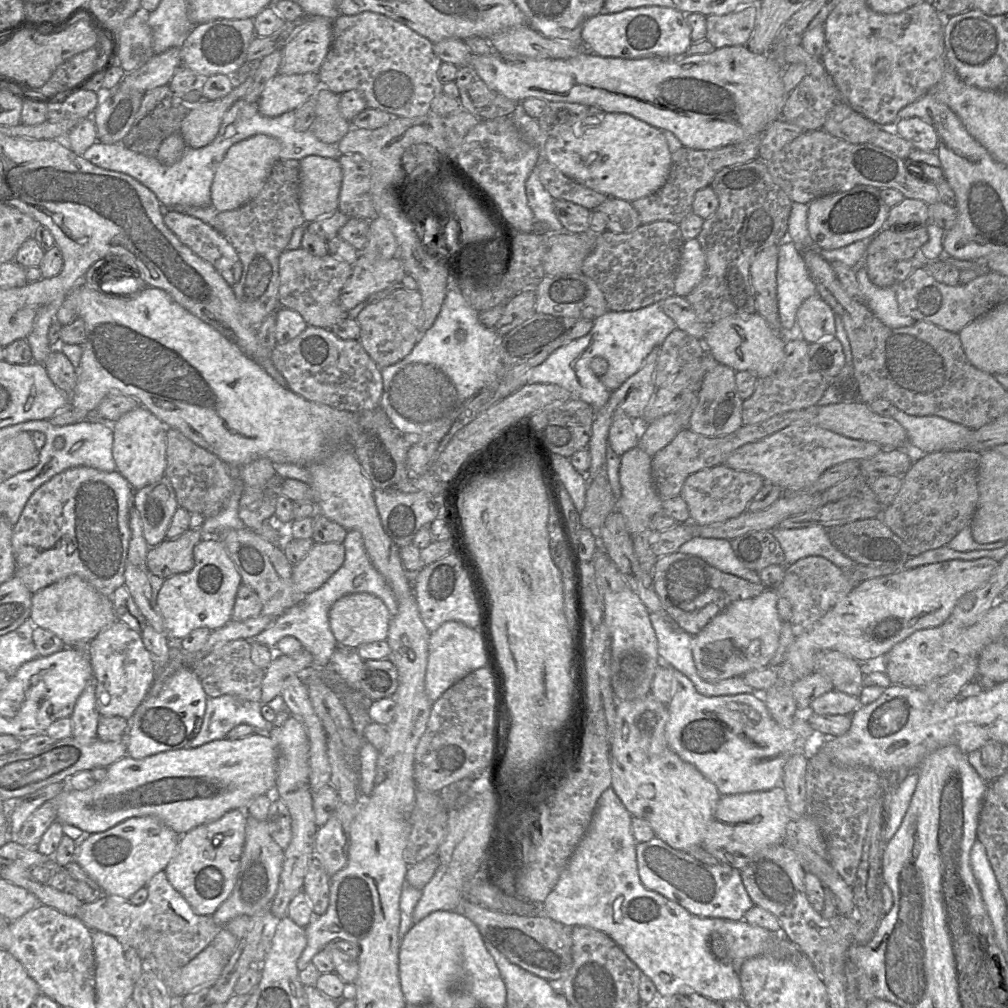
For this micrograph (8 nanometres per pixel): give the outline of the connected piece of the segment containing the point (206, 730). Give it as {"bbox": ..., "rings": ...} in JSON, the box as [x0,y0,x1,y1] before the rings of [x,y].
{"bbox":[186,695,272,748],"rings":[[[233,695],[207,697],[201,729],[186,748],[197,748],[215,740],[225,739],[231,729],[242,724],[253,727],[256,734],[269,733],[272,723],[263,719],[261,707],[260,702],[242,700]]]}

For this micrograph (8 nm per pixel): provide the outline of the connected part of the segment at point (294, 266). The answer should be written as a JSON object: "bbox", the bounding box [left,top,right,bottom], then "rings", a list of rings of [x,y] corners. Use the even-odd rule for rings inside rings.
{"bbox":[279,248,351,329],"rings":[[[303,248],[285,250],[279,258],[279,307],[298,312],[308,326],[330,329],[347,316],[340,305],[340,294],[351,274],[350,264],[330,254],[316,256]]]}

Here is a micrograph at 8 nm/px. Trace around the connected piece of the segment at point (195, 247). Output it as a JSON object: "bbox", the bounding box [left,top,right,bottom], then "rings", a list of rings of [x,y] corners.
{"bbox":[164,210,240,272],"rings":[[[169,210],[164,216],[165,225],[177,238],[218,272],[232,269],[240,259],[234,247],[215,228],[202,220]]]}

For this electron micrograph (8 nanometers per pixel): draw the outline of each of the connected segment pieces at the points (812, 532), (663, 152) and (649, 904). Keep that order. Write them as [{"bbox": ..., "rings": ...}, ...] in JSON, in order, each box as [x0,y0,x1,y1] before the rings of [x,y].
[{"bbox":[772,526,857,571],"rings":[[[822,526],[775,527],[772,529],[772,535],[777,539],[784,552],[783,566],[790,566],[807,556],[822,556],[843,571],[848,571],[857,564],[832,545],[826,529]]]},{"bbox":[542,112,671,202],"rings":[[[610,112],[603,113],[602,119],[584,129],[582,135],[567,130],[549,136],[542,149],[542,157],[569,178],[607,197],[629,202],[648,196],[665,184],[671,168],[671,155],[667,139],[660,129],[629,114]]]},{"bbox":[542,788,804,1003],"rings":[[[607,788],[596,804],[591,822],[588,829],[576,848],[574,849],[569,861],[562,871],[559,880],[550,894],[547,896],[542,904],[542,911],[544,915],[550,919],[562,923],[570,928],[575,926],[590,926],[595,928],[607,936],[609,936],[623,951],[624,953],[638,966],[643,974],[648,976],[654,983],[658,998],[660,999],[675,999],[680,990],[684,988],[690,988],[695,990],[697,993],[719,1003],[723,1003],[728,1000],[742,999],[742,987],[740,982],[740,971],[743,963],[750,958],[767,955],[777,959],[793,959],[799,958],[804,953],[793,943],[787,935],[782,931],[771,931],[766,928],[752,925],[746,920],[729,920],[724,918],[704,918],[696,916],[690,913],[687,909],[679,905],[678,903],[669,900],[658,892],[647,889],[640,880],[636,845],[637,842],[632,833],[632,815],[626,809],[620,798],[616,795],[613,788]]]}]

